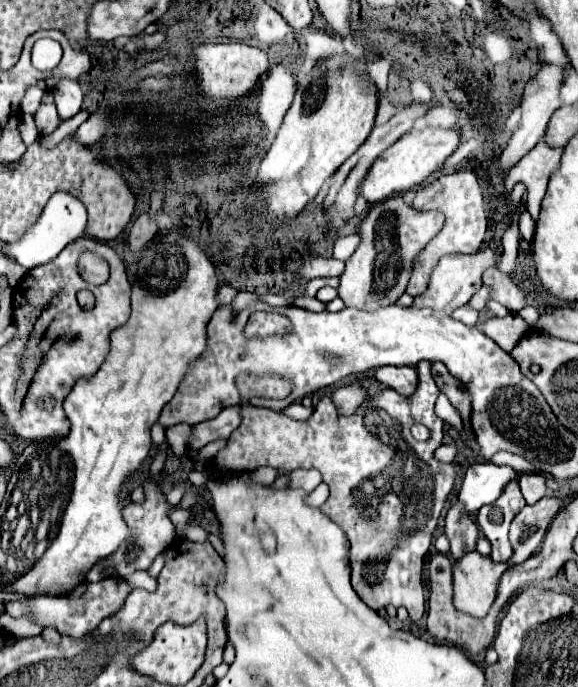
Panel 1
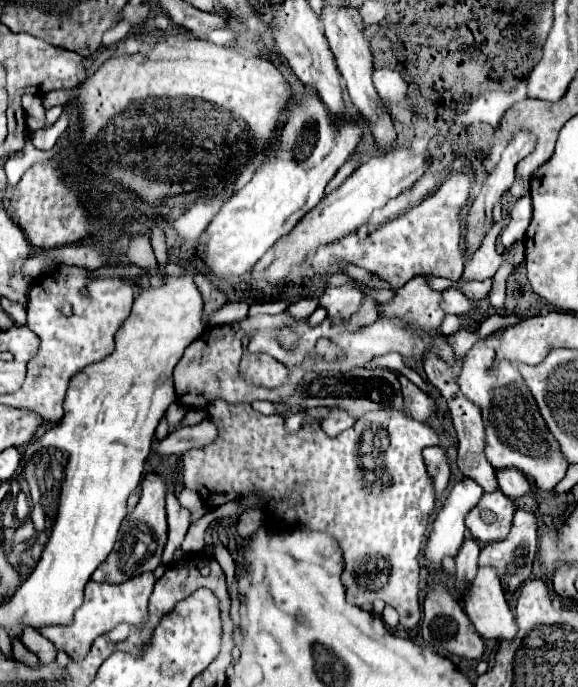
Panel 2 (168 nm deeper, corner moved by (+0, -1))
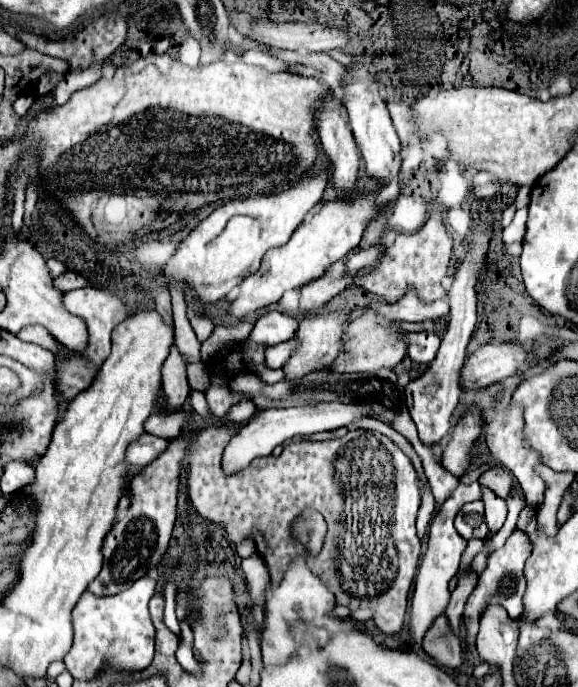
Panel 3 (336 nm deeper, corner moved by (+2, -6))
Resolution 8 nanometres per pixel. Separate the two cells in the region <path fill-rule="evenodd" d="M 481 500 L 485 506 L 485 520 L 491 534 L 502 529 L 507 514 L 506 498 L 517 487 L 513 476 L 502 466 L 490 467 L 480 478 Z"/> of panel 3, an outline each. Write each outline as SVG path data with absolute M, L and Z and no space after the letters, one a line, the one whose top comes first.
M502 466L490 467L488 471L484 471L479 478L479 483L481 486L489 487L497 497L505 500L517 487L513 476Z
M481 486L481 500L485 506L485 520L490 528L491 534L496 534L502 529L507 514L507 504L505 499L495 495L489 487Z

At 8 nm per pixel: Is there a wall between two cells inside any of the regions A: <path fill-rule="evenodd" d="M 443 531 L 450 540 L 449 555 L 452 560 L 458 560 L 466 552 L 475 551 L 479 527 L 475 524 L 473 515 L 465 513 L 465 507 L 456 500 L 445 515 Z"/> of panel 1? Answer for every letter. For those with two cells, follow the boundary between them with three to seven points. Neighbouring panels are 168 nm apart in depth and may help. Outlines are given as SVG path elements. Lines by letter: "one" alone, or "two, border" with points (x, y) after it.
A: one

